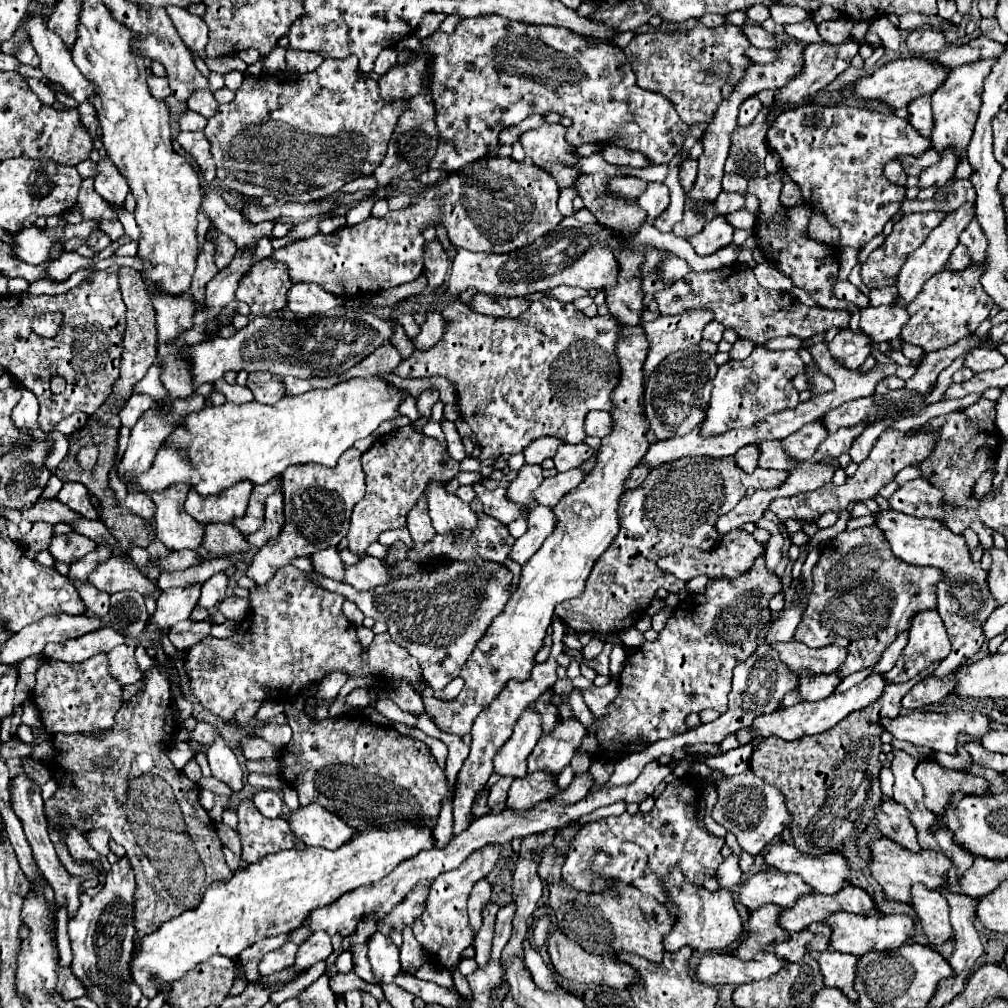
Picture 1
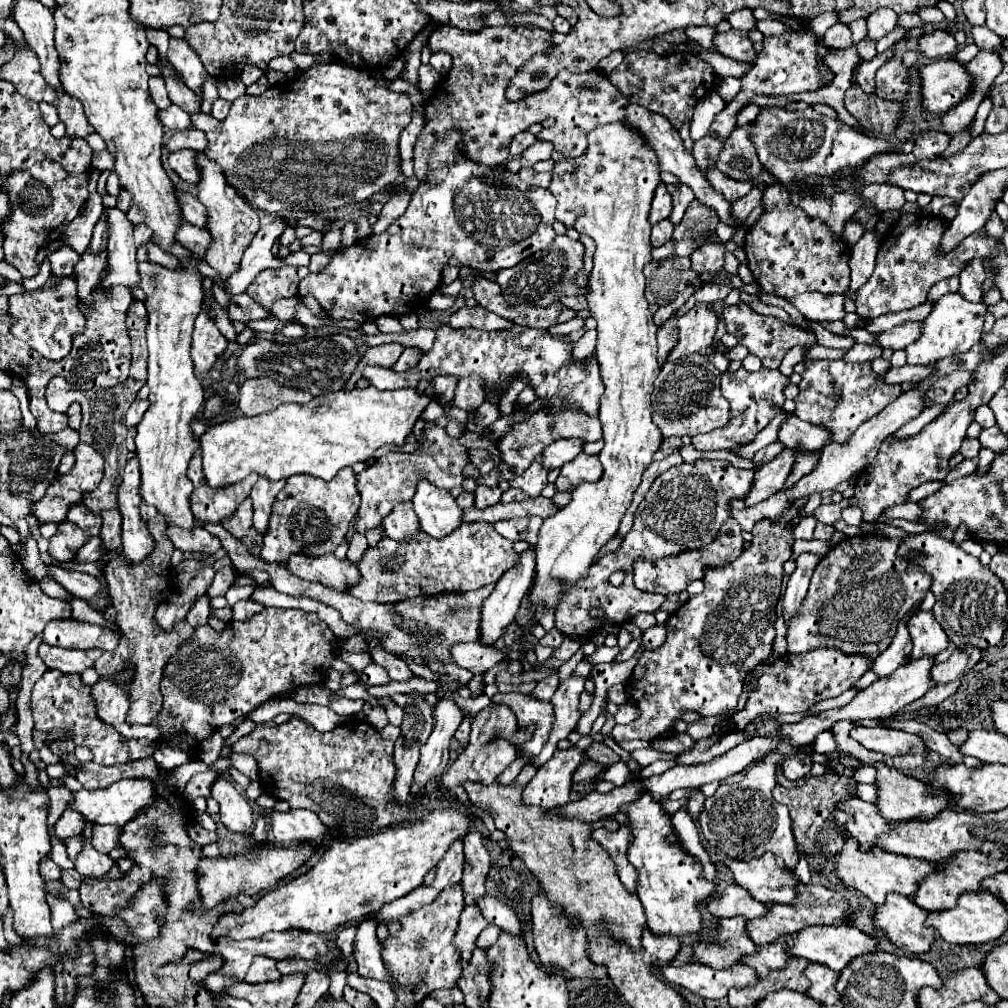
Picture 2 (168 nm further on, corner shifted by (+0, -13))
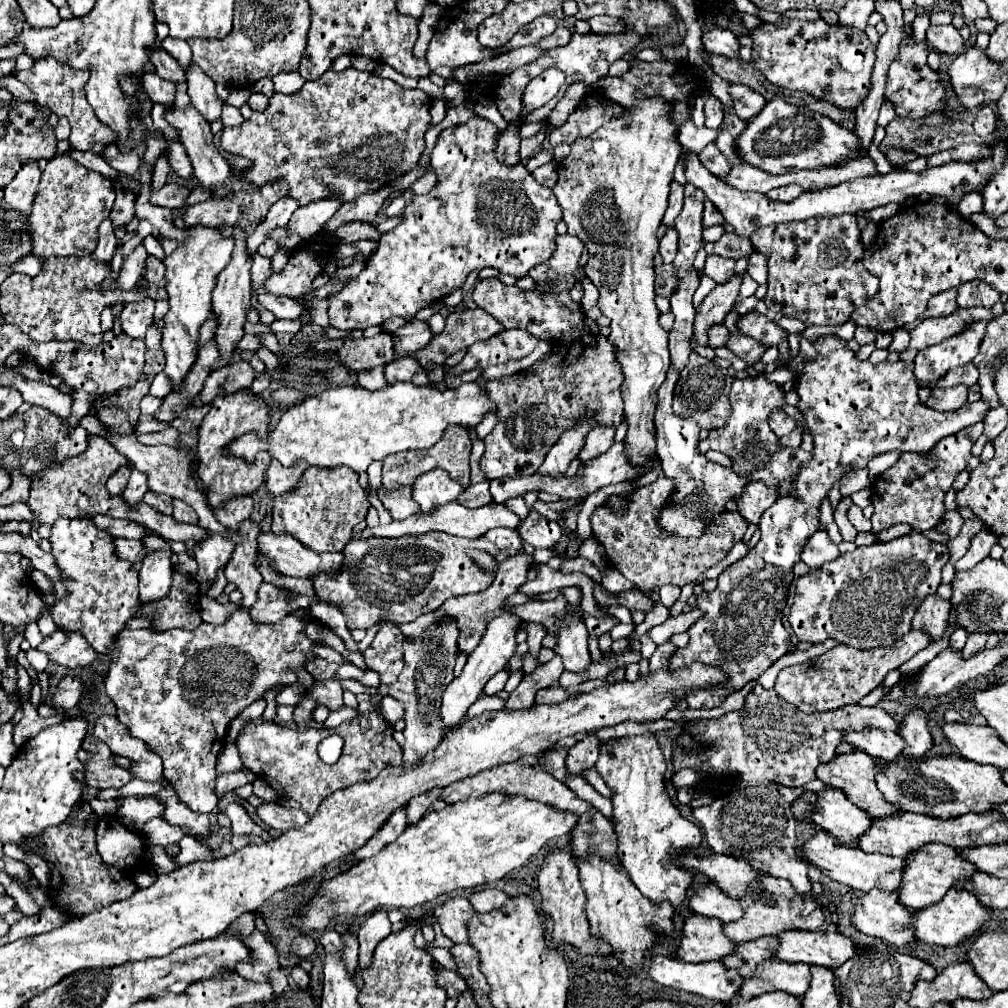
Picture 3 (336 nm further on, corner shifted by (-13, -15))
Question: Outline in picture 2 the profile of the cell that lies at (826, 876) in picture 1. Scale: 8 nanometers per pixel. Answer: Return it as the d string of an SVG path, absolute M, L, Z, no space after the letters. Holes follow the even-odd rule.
M766 852L760 858L752 858L750 862L744 860L724 860L722 862L734 876L734 882L738 886L742 886L752 898L760 900L760 902L778 902L778 904L794 904L796 898L796 884L798 880L794 878L794 874L784 870L784 862L782 858Z

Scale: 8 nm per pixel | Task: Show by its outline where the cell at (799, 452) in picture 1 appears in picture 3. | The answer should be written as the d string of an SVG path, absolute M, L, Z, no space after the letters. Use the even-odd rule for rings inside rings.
M751 482L747 484L747 492L743 492L743 496L739 496L737 506L739 506L739 514L743 514L743 518L751 524L759 522L763 512L779 498L779 488L777 486L765 486L761 482Z

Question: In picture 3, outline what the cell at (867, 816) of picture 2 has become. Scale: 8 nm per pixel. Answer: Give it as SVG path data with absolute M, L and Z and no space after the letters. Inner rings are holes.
M841 790L817 792L817 796L819 800L815 804L815 812L811 814L813 824L835 834L841 842L857 846L859 838L871 828L873 818L855 806Z

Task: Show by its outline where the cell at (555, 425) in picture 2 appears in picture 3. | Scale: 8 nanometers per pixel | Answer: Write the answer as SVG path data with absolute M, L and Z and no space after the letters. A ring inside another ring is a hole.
M497 278L479 280L473 290L473 300L505 328L523 328L541 340L554 342L547 360L535 362L527 370L527 378L511 376L493 382L489 380L485 386L487 396L499 410L499 424L485 438L485 454L481 456L481 470L487 480L535 474L559 436L585 418L593 418L595 426L607 424L617 428L621 424L621 376L619 368L615 368L611 342L583 328L585 314L581 304L573 302L569 294L539 296L533 290L523 292L517 286L505 286Z

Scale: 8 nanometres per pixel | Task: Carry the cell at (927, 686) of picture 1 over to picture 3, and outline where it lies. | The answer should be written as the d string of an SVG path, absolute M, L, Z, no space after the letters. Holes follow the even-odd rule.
M995 632L993 634L969 634L967 644L961 650L963 658L971 658L971 656L975 656L977 652L981 652L985 648L995 648L999 642L1001 642L1001 638Z

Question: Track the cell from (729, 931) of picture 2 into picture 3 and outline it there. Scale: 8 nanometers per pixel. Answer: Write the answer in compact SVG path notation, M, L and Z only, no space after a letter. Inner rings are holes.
M691 916L685 920L683 938L679 944L679 958L685 962L709 962L723 960L735 952L735 942L723 932L723 922L719 918Z

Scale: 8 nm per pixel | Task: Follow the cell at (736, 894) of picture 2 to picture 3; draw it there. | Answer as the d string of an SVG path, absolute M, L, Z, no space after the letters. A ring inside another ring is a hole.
M709 884L699 888L691 898L689 906L693 908L695 914L709 916L709 918L719 918L723 922L735 922L743 918L743 908L741 904L727 896L717 884Z

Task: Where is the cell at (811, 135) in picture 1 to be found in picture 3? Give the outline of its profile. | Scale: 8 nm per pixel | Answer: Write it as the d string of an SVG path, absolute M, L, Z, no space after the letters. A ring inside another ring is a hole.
M781 98L767 102L763 112L755 120L747 122L747 130L735 142L739 154L751 166L767 172L797 172L803 168L839 166L861 156L861 140L855 132L839 126L823 114L815 114L803 106L789 104Z

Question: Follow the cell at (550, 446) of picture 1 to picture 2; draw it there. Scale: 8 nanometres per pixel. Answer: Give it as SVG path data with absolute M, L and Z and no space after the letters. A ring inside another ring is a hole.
M578 438L570 440L556 440L544 450L544 466L546 468L562 468L566 462L574 460L578 452L582 452L584 442L578 442Z

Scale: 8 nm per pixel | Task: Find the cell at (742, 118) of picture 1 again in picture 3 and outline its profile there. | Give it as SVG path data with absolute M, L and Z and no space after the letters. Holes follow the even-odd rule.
M731 84L729 92L733 92L735 96L735 114L745 122L755 118L767 104L767 100L759 92L741 84Z

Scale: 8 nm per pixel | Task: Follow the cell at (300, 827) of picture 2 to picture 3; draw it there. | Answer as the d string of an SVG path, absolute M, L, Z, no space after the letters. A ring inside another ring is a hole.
M269 802L269 804L259 806L257 814L265 824L269 824L273 830L277 830L281 834L291 828L301 828L309 822L309 816L303 810L291 808L291 806L279 804L279 802Z

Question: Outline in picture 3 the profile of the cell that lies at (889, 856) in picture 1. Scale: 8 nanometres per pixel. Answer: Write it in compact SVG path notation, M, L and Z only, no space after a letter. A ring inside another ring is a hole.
M817 832L817 836L813 836L805 846L803 846L803 856L815 864L823 874L831 876L831 880L837 880L841 884L851 886L855 892L867 894L873 888L879 890L899 890L901 880L903 880L903 870L907 860L905 858L893 858L893 856L885 856L885 854L867 854L861 852L859 848L851 848L847 844L837 842L835 836L831 836L829 832Z

